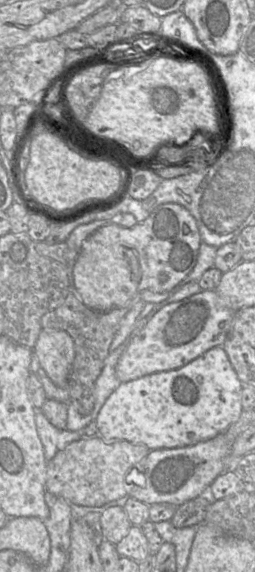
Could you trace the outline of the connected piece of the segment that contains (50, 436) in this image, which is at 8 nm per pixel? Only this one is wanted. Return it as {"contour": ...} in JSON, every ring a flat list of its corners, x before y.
{"contour":[[35,408,35,423,38,437,43,445,44,456,50,461,59,451,71,442,81,439,81,432,61,430,53,426,41,409]]}

